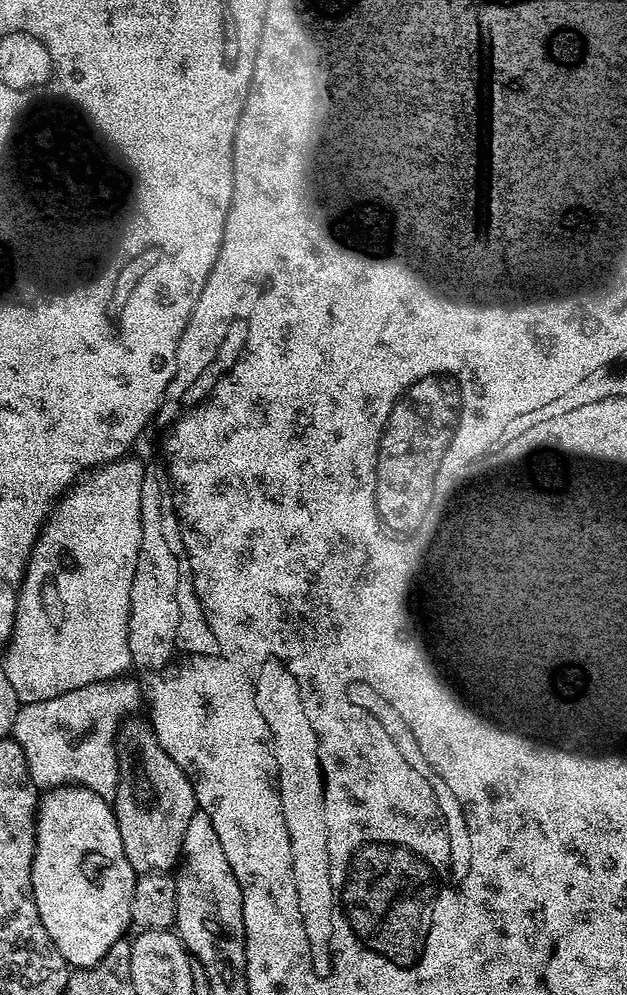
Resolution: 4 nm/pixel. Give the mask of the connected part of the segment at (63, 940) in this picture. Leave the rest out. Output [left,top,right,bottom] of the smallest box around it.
[32,784,138,969]

